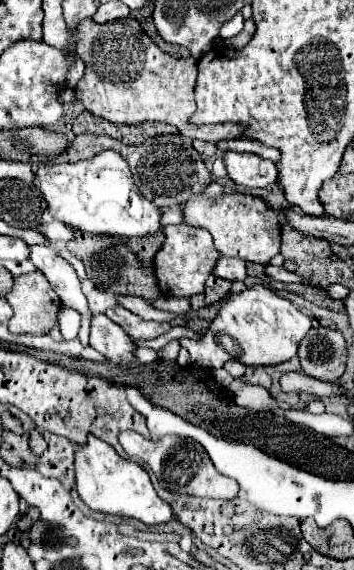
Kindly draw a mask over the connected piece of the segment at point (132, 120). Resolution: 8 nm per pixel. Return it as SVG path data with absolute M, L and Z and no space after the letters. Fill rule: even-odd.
M84 20L80 22L80 26L76 28L76 56L80 56L86 64L84 76L80 78L80 82L76 84L74 92L76 92L76 100L84 104L84 108L98 116L104 118L108 122L114 124L140 124L140 122L166 122L172 124L180 130L182 136L192 138L194 140L194 148L202 154L202 156L216 156L220 150L216 146L216 142L220 140L236 140L242 136L244 126L240 124L216 124L216 126L190 126L188 120L196 111L196 102L194 102L194 86L196 86L196 66L198 60L196 58L186 58L186 60L176 60L170 54L162 52L140 28L140 24L136 20L116 20L116 22L108 22L108 24L96 24L92 20Z

